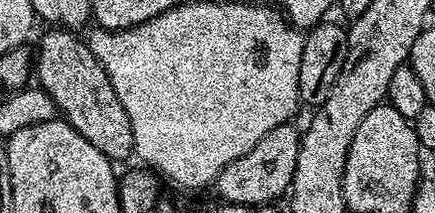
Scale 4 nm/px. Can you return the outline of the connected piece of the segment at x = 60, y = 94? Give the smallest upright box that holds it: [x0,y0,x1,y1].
[34,28,135,164]

